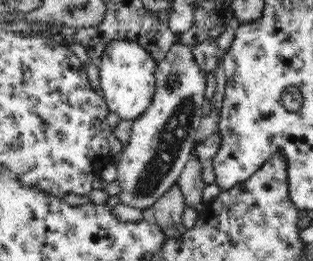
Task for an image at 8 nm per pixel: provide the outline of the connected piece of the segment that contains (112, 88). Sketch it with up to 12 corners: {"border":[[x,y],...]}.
{"border":[[132,39],[96,61],[109,111],[138,120],[152,104],[158,62]]}

